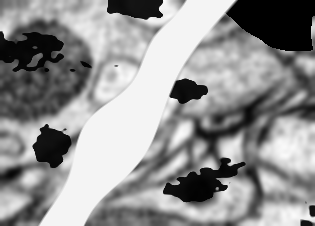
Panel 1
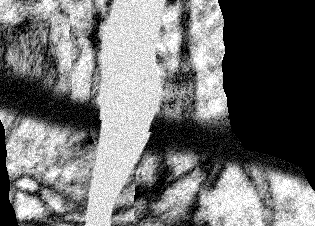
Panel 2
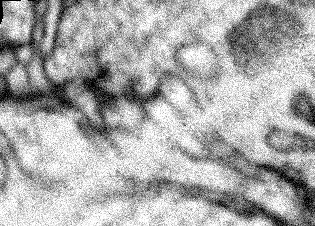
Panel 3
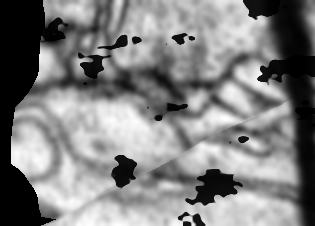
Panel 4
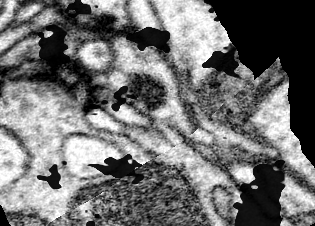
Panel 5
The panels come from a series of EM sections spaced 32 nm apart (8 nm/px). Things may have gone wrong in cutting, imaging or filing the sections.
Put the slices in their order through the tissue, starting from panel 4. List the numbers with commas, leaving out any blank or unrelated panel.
4, 3, 2, 1, 5

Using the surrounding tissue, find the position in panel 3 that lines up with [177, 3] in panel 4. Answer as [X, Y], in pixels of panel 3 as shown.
[114, 16]

